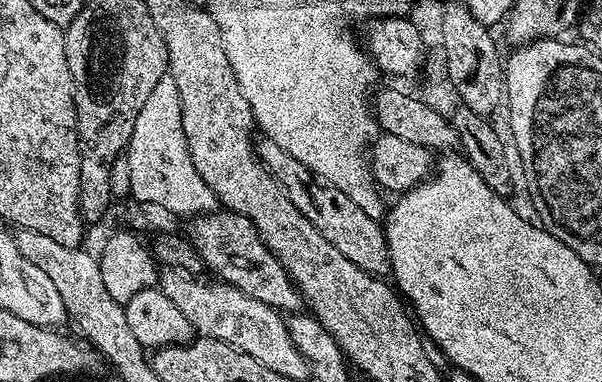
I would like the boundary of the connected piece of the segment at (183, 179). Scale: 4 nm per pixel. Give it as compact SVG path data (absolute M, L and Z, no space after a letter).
M146 101L135 117L135 129L129 138L127 160L129 159L129 191L138 199L136 202L154 203L181 215L196 217L218 210L215 193L199 177L187 149L183 123L165 123L165 107L149 107Z

